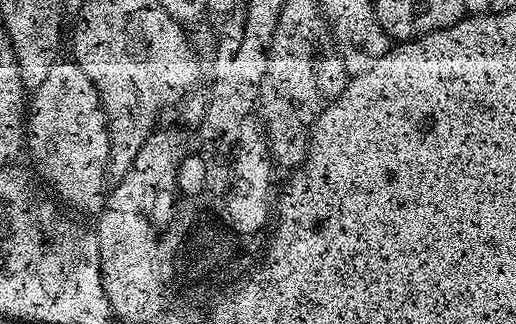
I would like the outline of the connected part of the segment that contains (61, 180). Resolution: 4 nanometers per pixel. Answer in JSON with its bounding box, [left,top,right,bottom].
[27,63,110,216]

